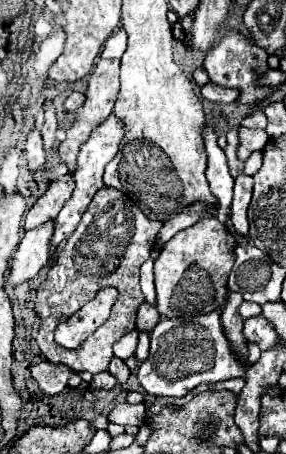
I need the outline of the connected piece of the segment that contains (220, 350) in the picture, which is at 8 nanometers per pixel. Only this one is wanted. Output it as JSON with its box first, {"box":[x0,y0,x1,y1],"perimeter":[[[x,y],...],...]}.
{"box":[138,309,248,397],"perimeter":[[[214,309],[214,313],[206,315],[162,319],[150,331],[150,357],[138,367],[138,381],[146,393],[156,397],[184,397],[202,383],[244,377],[248,363],[232,353],[232,347],[224,337],[220,313],[222,309]]]}

